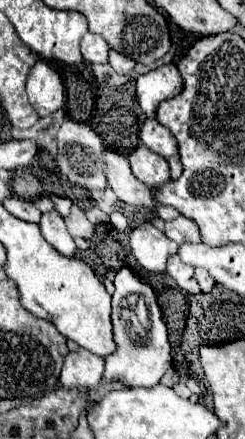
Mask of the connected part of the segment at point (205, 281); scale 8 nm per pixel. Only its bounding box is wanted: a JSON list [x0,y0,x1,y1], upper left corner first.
[195,267,215,293]

